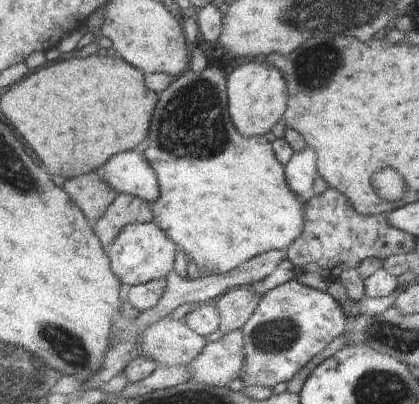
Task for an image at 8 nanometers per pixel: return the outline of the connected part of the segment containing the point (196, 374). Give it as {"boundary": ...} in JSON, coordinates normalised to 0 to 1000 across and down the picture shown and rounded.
{"boundary":[[[575,817],[549,822],[516,847],[499,847],[487,871],[449,901],[458,943],[542,958],[554,941],[578,936],[587,916],[587,859]]]}

